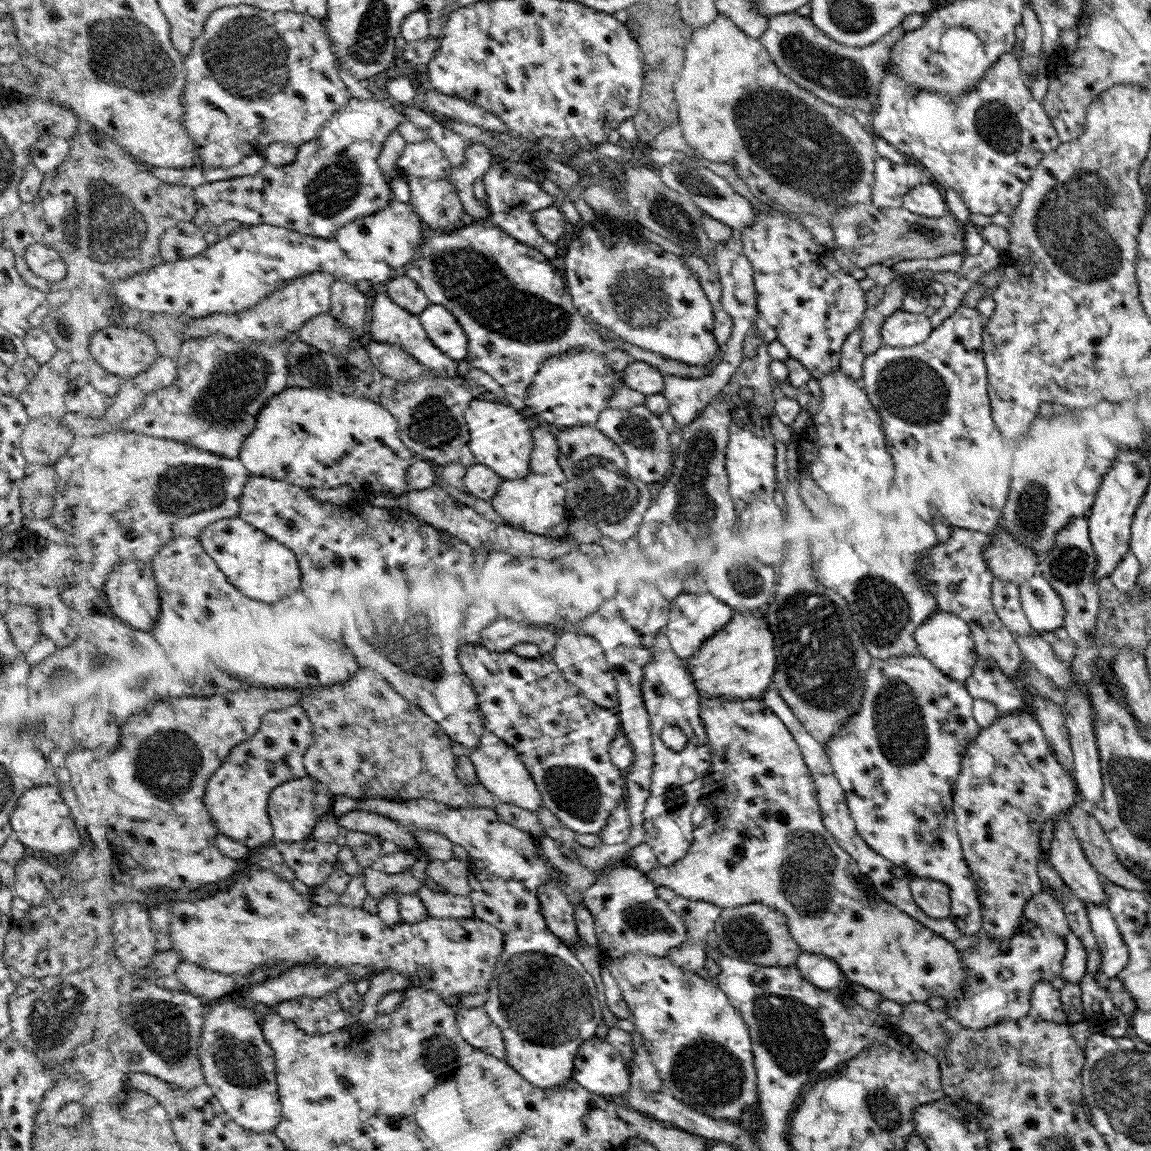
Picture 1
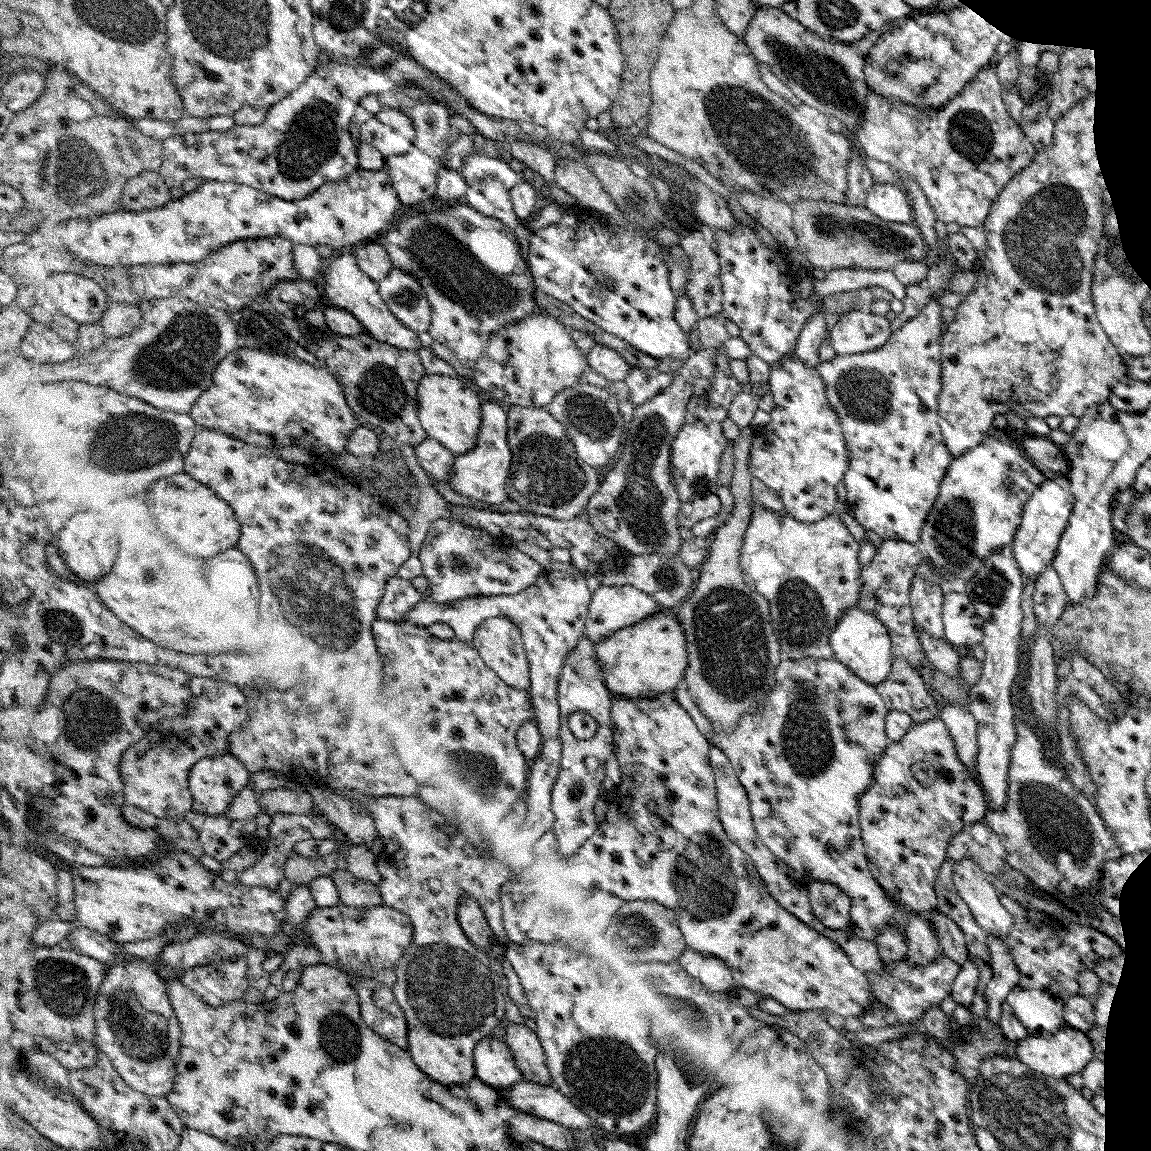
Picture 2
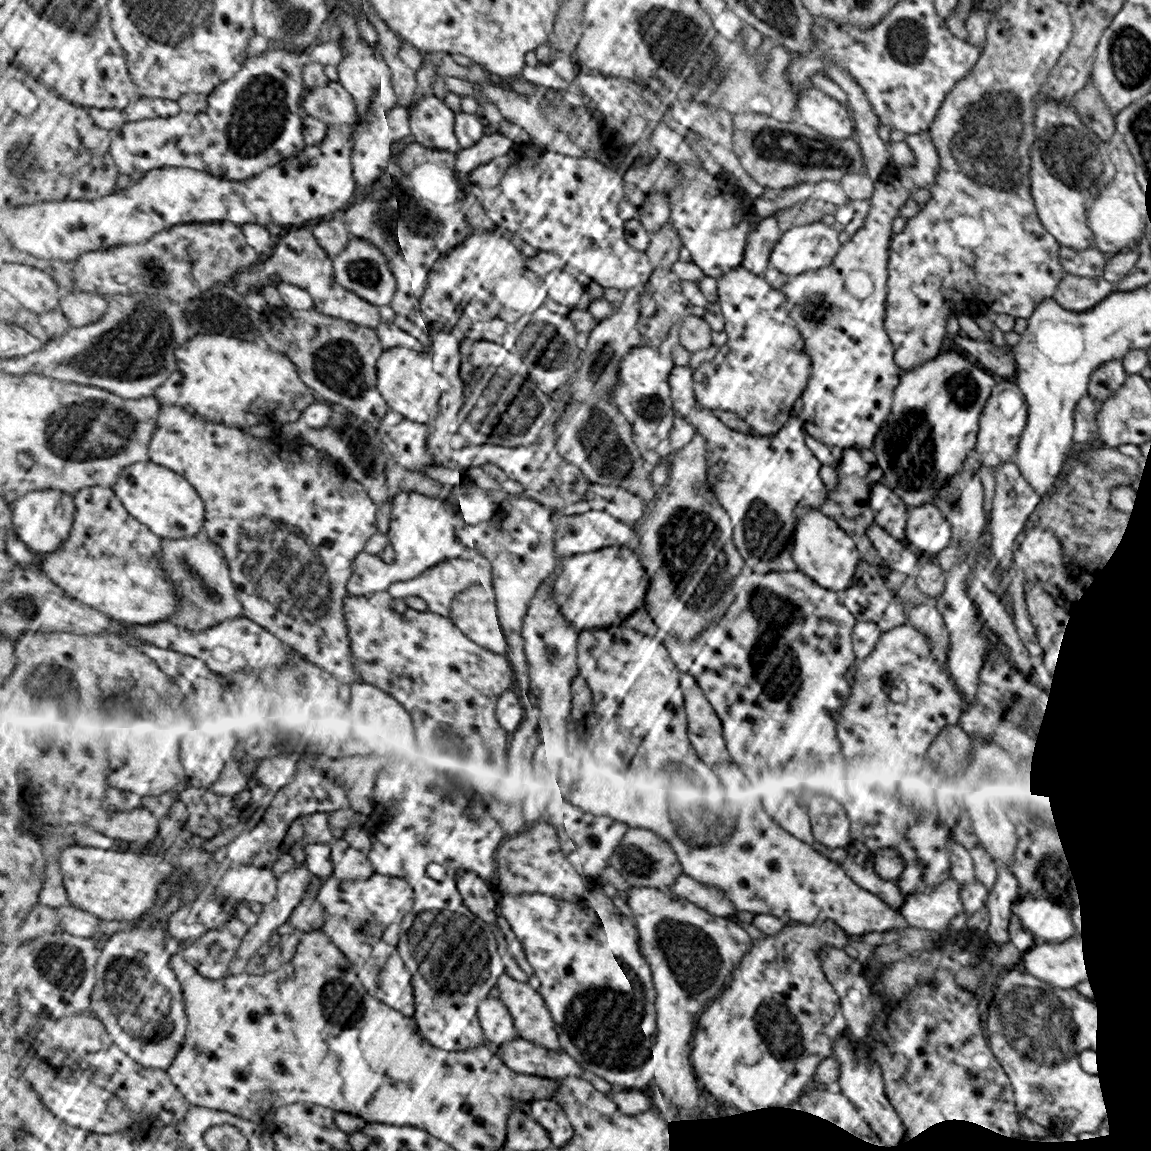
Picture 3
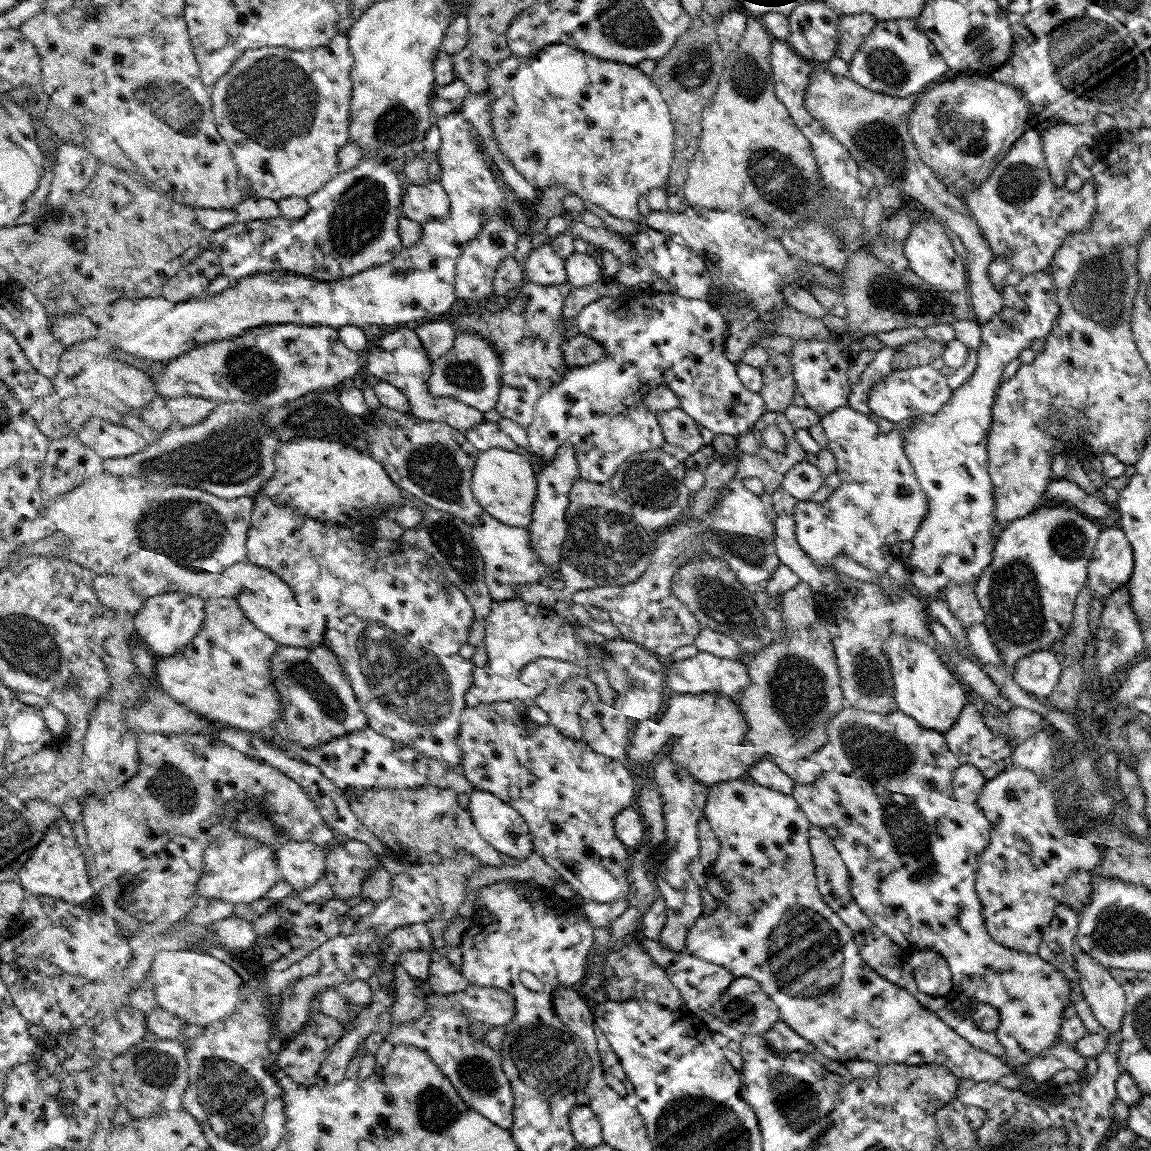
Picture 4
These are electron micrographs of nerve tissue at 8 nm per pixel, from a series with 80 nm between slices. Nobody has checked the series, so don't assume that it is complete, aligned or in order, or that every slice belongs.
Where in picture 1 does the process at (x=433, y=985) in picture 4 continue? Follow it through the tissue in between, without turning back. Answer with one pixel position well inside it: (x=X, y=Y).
(x=442, y=906)

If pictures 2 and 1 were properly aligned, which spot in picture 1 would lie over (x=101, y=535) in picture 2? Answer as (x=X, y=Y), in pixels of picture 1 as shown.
(x=142, y=576)

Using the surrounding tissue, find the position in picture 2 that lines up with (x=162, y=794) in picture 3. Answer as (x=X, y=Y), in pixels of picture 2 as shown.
(x=169, y=817)

